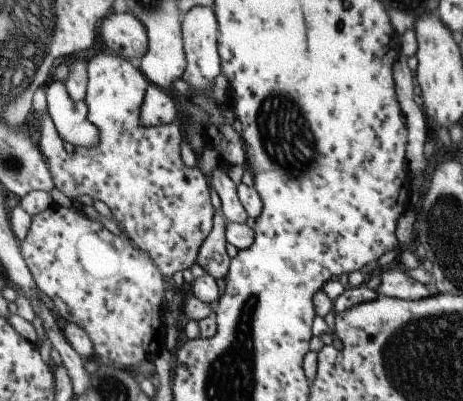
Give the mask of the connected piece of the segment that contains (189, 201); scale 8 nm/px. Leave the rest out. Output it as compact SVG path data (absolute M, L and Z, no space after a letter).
M97 53L86 62L87 85L84 101L87 119L99 131L99 143L95 147L75 147L67 153L56 129L47 114L32 109L31 115L38 126L38 148L45 158L51 179L65 197L73 199L87 195L92 200L105 203L114 217L114 222L131 242L144 251L165 277L177 271L189 269L196 263L201 244L213 227L215 211L209 202L209 184L197 167L186 167L181 162L179 145L184 132L177 122L157 127L143 127L139 119L139 107L147 91L145 76L125 58L107 53Z

